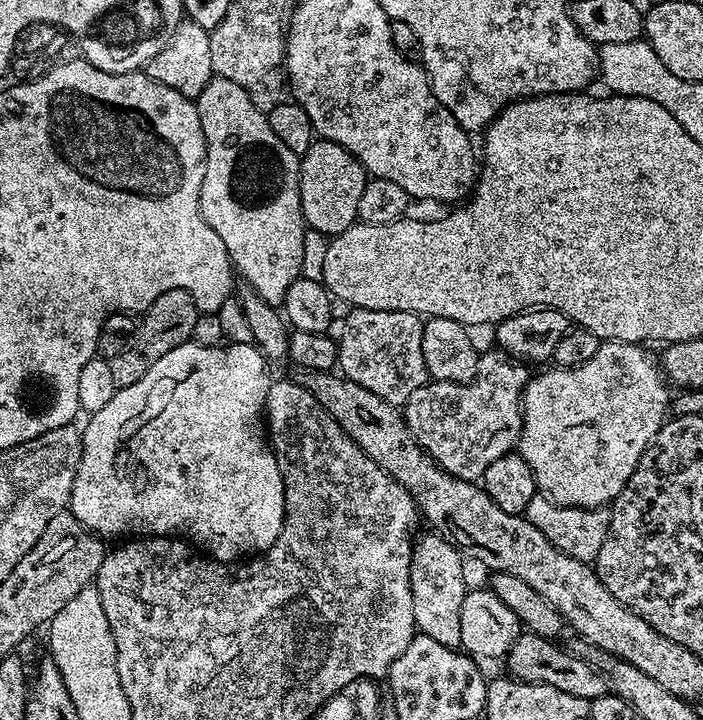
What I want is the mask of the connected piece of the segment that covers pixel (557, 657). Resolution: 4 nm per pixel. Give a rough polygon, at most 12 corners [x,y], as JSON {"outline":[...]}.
{"outline":[[521,631],[506,657],[522,684],[590,702],[608,682],[575,651]]}

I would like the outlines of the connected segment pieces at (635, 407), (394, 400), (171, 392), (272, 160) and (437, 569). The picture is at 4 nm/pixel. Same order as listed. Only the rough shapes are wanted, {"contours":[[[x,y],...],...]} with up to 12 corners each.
{"contours":[[[640,344],[535,373],[518,455],[539,495],[611,505],[669,415]],[[352,308],[339,373],[401,407],[429,383],[416,312]],[[255,344],[87,417],[68,508],[224,564],[284,521]],[[213,75],[200,213],[235,275],[301,279],[300,156]],[[439,534],[415,541],[416,631],[460,648],[465,557]]]}

